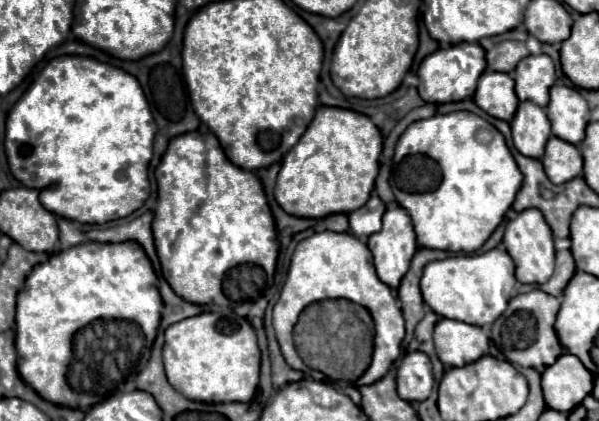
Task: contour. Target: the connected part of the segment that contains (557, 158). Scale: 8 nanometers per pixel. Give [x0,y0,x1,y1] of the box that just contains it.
[541,137,583,185]

